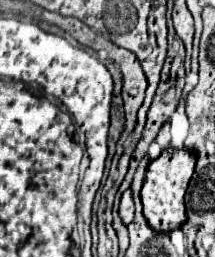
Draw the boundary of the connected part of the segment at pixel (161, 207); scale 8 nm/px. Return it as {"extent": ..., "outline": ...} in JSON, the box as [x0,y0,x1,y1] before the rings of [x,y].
{"extent":[140,146,196,232],"outline":[[[172,146],[162,150],[162,154],[150,162],[140,196],[142,196],[142,206],[144,206],[144,218],[148,220],[148,226],[154,232],[172,232],[186,222],[184,194],[186,194],[188,182],[194,174],[194,164],[196,164],[196,160],[194,160],[192,152],[176,150]]]}

